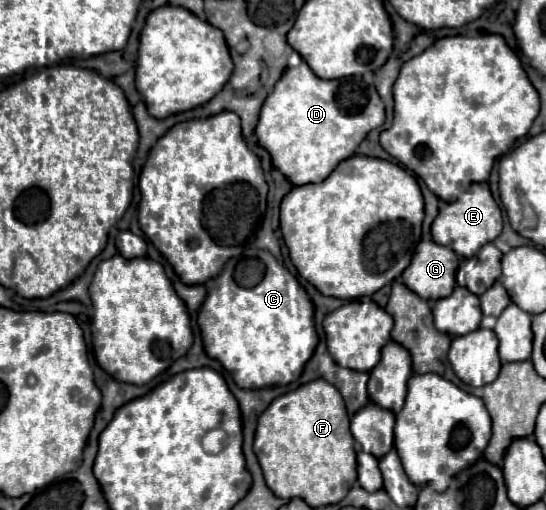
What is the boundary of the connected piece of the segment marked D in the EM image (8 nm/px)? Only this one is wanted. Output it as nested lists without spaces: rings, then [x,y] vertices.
[[[302,61],[298,67],[286,69],[282,79],[266,97],[260,111],[260,121],[256,125],[256,137],[258,143],[270,151],[274,167],[286,175],[292,185],[306,185],[324,181],[336,169],[336,165],[348,159],[364,137],[380,125],[384,125],[384,103],[374,85],[366,85],[360,79],[318,79]]]

